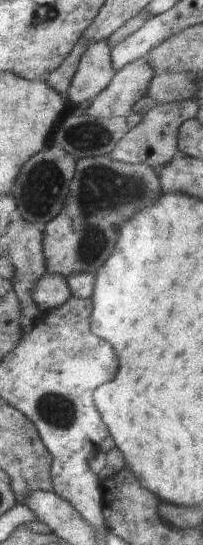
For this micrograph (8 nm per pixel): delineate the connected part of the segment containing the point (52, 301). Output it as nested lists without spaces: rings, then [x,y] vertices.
[[[45,273],[41,279],[35,281],[31,291],[31,299],[41,313],[49,313],[57,309],[71,296],[66,278],[55,273]]]

